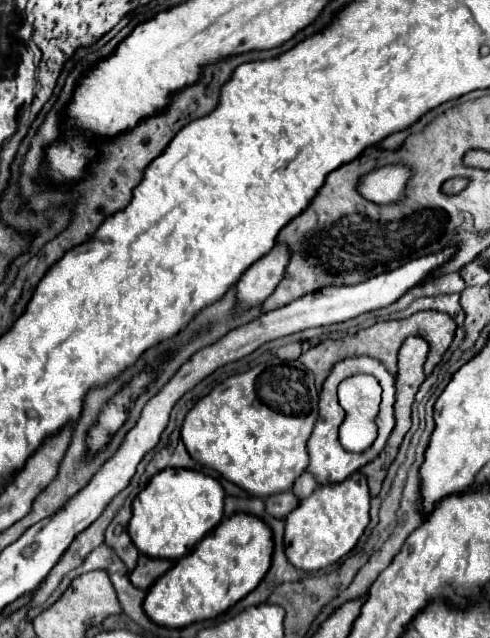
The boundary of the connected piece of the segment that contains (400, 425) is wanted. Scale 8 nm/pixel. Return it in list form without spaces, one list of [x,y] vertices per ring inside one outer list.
[[[419,336],[407,338],[399,350],[395,428],[389,438],[389,444],[395,448],[403,442],[403,436],[411,428],[411,404],[415,400],[419,386],[425,380],[423,364],[427,360],[427,352],[429,352],[429,344]]]

